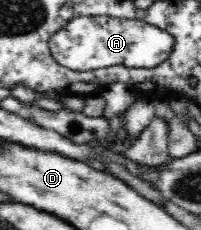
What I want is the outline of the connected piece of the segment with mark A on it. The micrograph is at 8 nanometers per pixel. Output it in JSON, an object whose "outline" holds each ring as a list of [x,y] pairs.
{"outline":[[[88,16],[73,18],[49,40],[51,55],[60,66],[78,72],[124,65],[135,68],[154,68],[167,59],[174,48],[173,36],[162,28],[136,19]]]}

